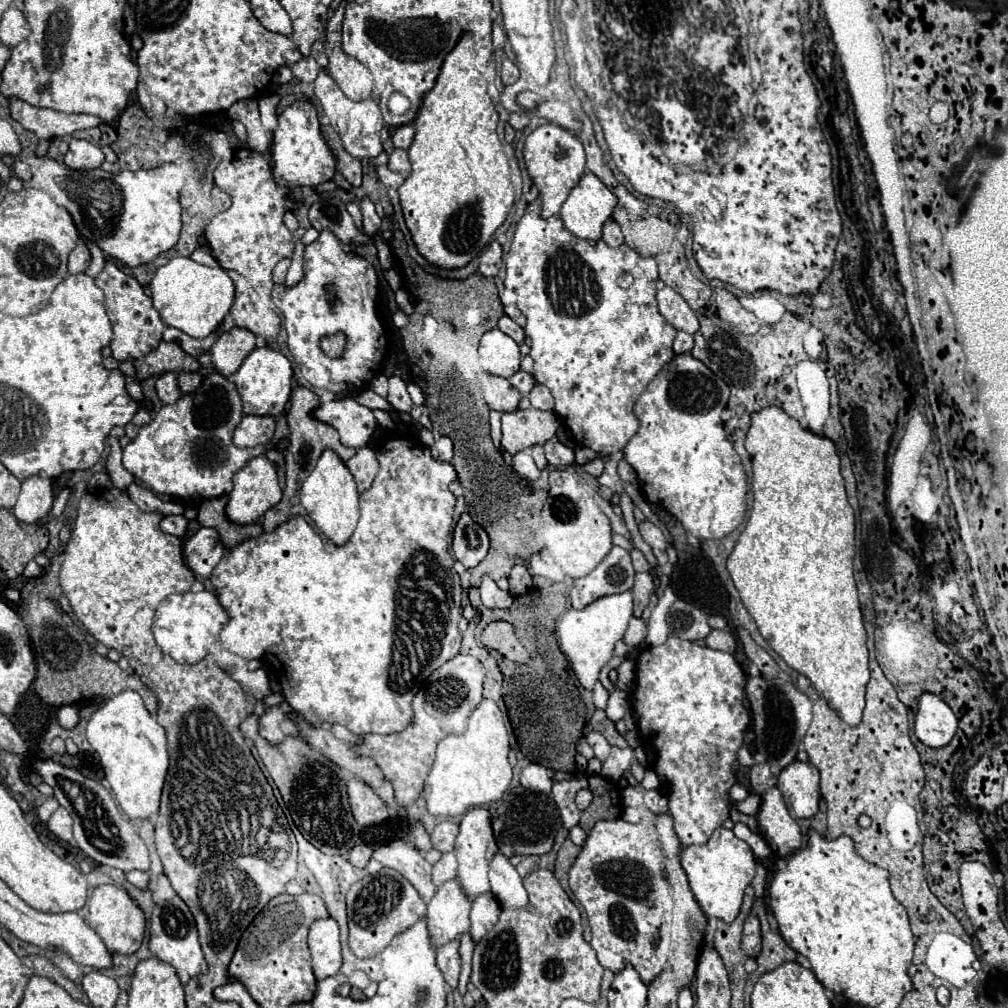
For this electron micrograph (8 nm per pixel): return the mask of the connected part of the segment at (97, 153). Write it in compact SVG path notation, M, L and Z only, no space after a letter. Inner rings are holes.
M71 138L69 150L65 154L65 164L73 170L91 170L99 168L105 162L105 156L99 146L87 142L87 140L77 140Z

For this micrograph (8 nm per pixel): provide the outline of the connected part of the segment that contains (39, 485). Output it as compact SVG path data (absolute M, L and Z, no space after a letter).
M31 476L21 486L17 504L13 506L13 516L23 524L33 524L51 512L53 500L53 482Z

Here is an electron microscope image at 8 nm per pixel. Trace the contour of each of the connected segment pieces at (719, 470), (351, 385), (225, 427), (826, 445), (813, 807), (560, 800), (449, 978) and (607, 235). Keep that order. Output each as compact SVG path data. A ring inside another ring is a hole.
M679 354L665 364L649 382L645 392L635 402L635 416L639 418L637 434L627 442L623 460L633 466L641 490L651 504L671 512L685 532L695 540L717 540L731 534L745 518L747 508L747 476L741 460L725 436L721 412L729 400L727 384L691 354Z
M323 230L315 242L311 242L305 248L305 276L299 284L293 288L285 288L281 284L273 286L273 302L275 306L283 312L285 320L285 330L289 334L289 350L301 368L303 378L313 386L313 388L325 388L331 392L347 392L355 394L361 392L363 388L369 386L369 382L375 378L379 364L383 360L385 352L385 336L383 336L383 326L377 318L375 310L375 300L377 300L377 272L371 266L371 262L363 262L361 258L351 258L345 254L341 242L335 238L333 232ZM337 332L343 332L347 338L345 350L341 358L329 358L321 348L319 342L325 336L333 336Z
M215 372L203 378L201 386L189 394L185 394L177 404L163 406L147 426L141 426L135 440L131 440L123 448L123 466L141 482L145 482L153 492L167 494L177 499L191 500L201 503L203 500L225 496L233 488L233 474L241 470L251 458L263 454L265 448L237 448L231 442L233 430L243 418L241 398L233 382L229 382L223 374ZM165 420L179 422L185 430L185 444L179 448L169 442L153 444L153 436ZM199 450L207 452L207 462L197 462L195 454Z
M769 406L769 408L763 408L761 412L755 412L751 416L751 428L749 428L747 438L745 438L745 448L753 458L753 494L755 494L755 500L753 500L753 510L749 514L745 530L741 532L741 536L739 536L731 556L727 560L729 576L735 582L735 588L739 590L739 596L741 596L745 608L755 618L761 636L767 640L767 644L773 648L773 652L777 652L789 668L793 668L795 672L807 676L811 680L811 684L815 686L815 690L819 692L819 696L823 696L827 700L827 704L839 714L839 718L843 722L847 722L849 726L857 726L861 722L861 716L863 716L865 688L867 688L867 682L871 678L871 672L869 672L869 650L865 646L867 634L865 634L865 628L863 628L861 608L859 608L859 600L857 600L857 586L855 586L853 578L855 514L851 504L847 502L845 482L843 482L843 476L839 472L840 456L837 454L836 445L825 436L821 438L821 436L813 434L811 430L801 428L801 424L795 418L787 416L781 408Z
M791 762L777 778L787 808L795 818L811 818L819 810L819 770L807 762Z
M577 774L577 778L573 780L563 780L553 784L553 800L559 806L565 828L575 826L575 794L581 788L587 788L587 778L583 774Z
M453 940L437 950L437 966L443 972L445 982L451 988L457 988L459 972L461 972L461 962L459 962L459 940Z
M609 218L609 220L605 222L605 226L603 226L603 242L607 242L607 244L613 246L613 248L623 244L623 232L621 232L619 224L617 224L613 218Z

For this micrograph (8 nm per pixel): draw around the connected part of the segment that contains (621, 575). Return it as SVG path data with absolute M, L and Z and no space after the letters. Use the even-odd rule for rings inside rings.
M619 546L611 548L611 552L601 560L601 564L591 574L575 580L571 592L573 608L583 608L605 594L619 594L631 590L633 576L635 570L631 566L629 552Z

